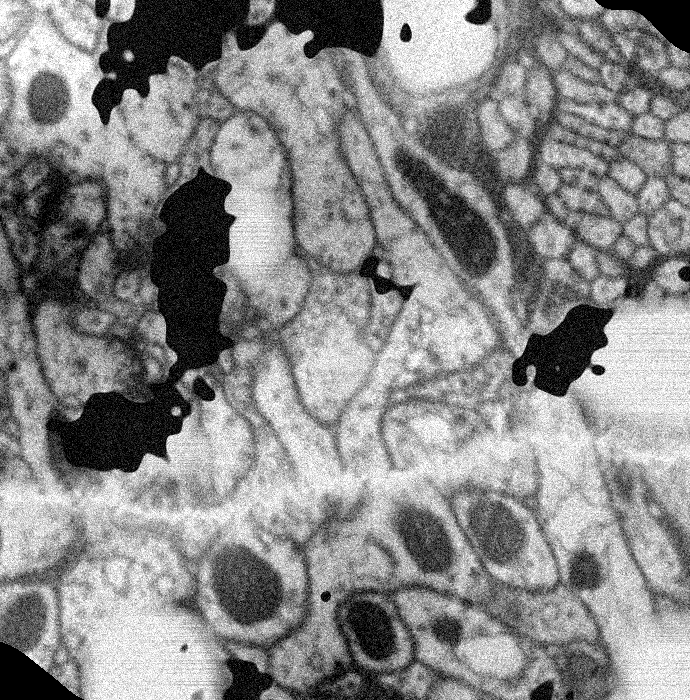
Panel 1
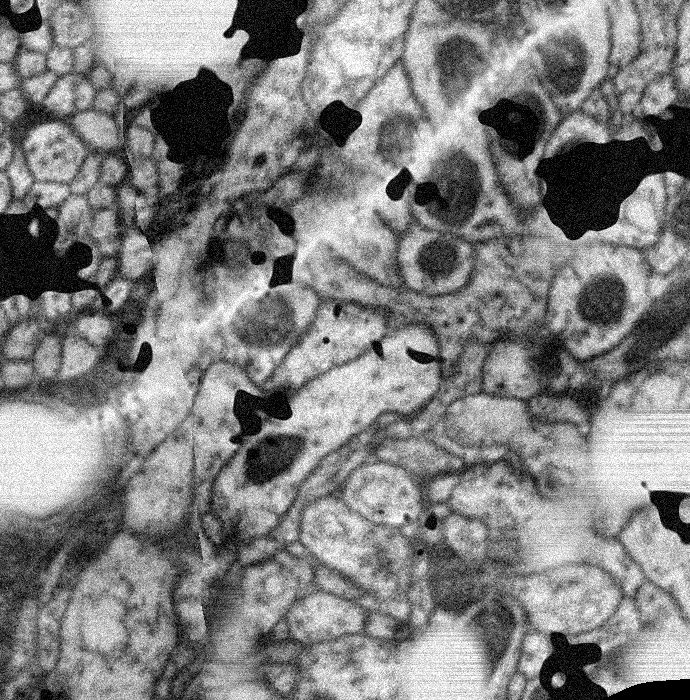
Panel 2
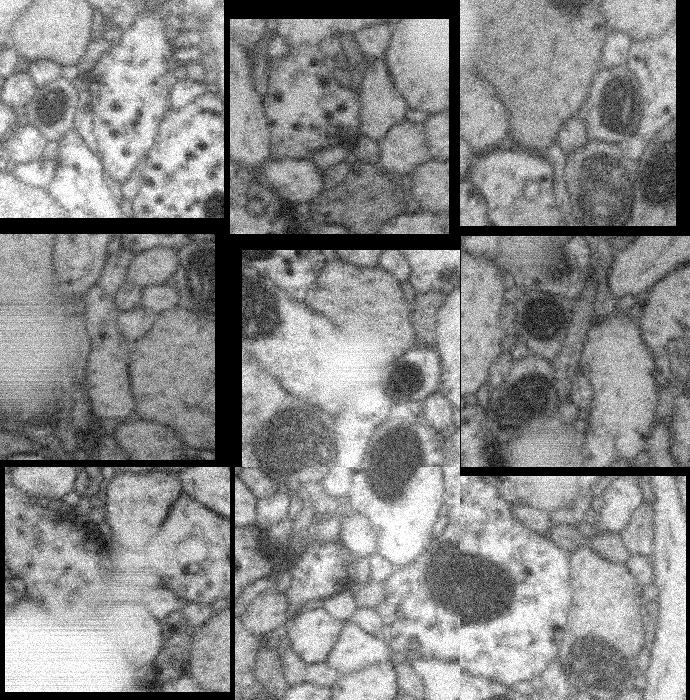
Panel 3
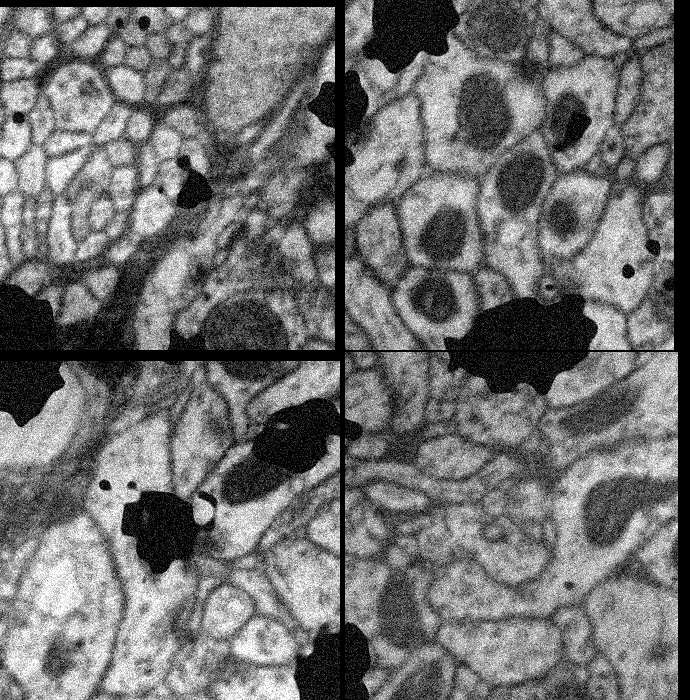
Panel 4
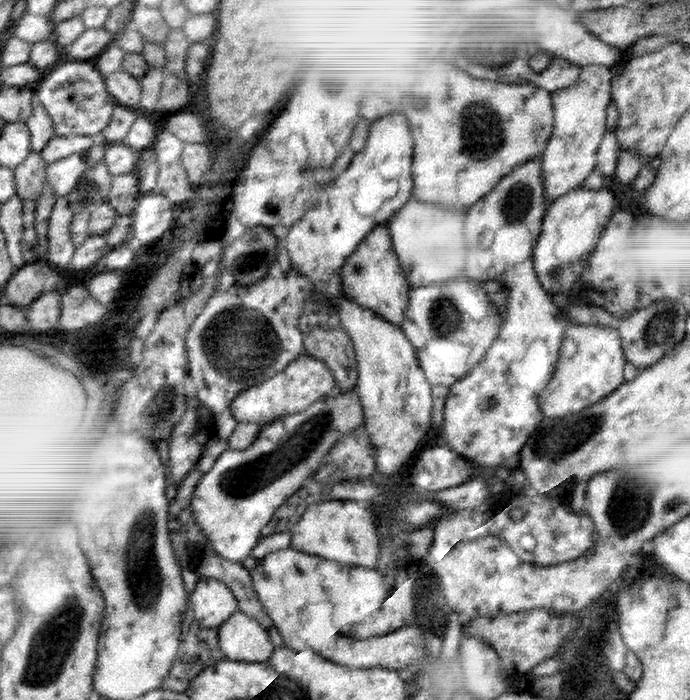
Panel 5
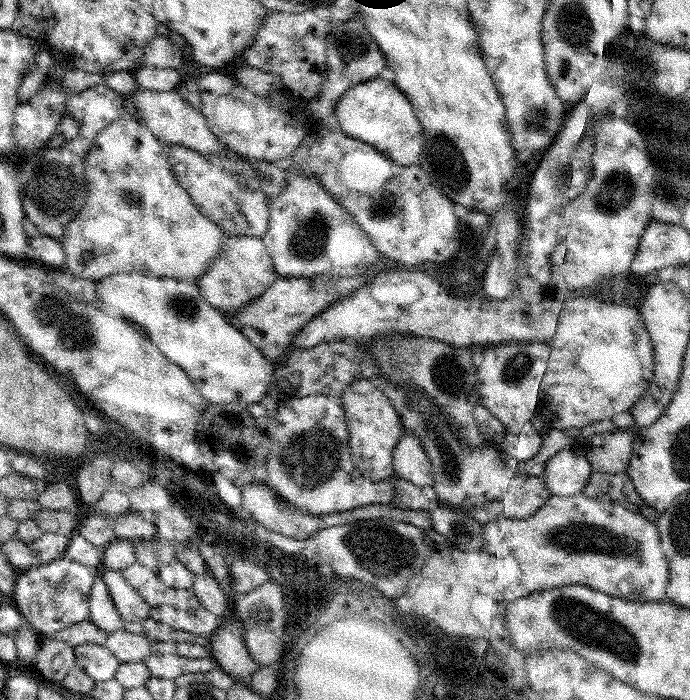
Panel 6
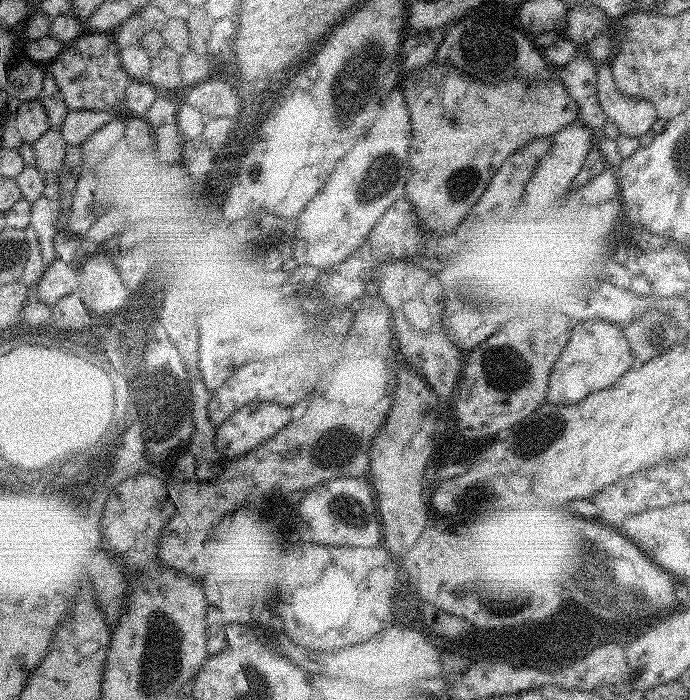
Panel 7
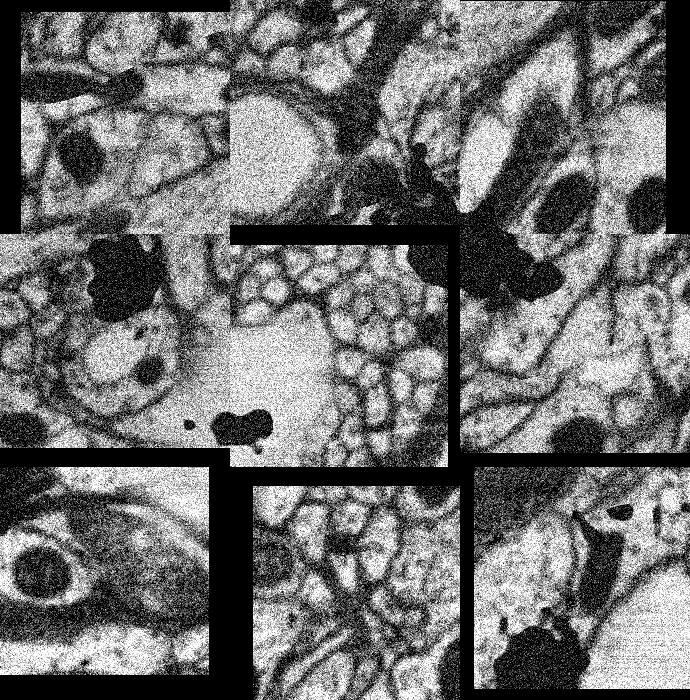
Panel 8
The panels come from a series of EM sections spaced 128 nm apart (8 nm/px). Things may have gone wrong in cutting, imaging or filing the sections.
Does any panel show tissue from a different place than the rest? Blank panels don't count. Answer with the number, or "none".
3

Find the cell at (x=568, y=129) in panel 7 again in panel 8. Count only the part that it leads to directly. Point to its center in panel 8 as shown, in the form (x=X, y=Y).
(x=58, y=31)

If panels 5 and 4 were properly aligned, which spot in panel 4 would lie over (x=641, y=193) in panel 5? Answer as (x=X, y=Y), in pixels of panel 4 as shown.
(x=641, y=180)

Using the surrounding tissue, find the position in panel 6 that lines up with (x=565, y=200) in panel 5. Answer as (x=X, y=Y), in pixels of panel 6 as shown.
(x=202, y=119)

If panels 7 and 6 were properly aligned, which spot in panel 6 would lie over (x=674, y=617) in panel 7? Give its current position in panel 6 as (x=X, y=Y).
(x=659, y=25)

